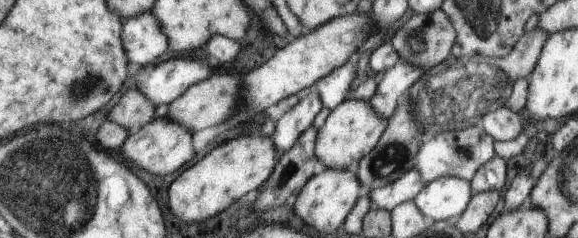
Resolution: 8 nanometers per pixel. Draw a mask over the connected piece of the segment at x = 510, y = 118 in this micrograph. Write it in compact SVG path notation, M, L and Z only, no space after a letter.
M498 107L483 115L478 123L493 140L513 140L519 132L524 131L521 116L509 107Z

